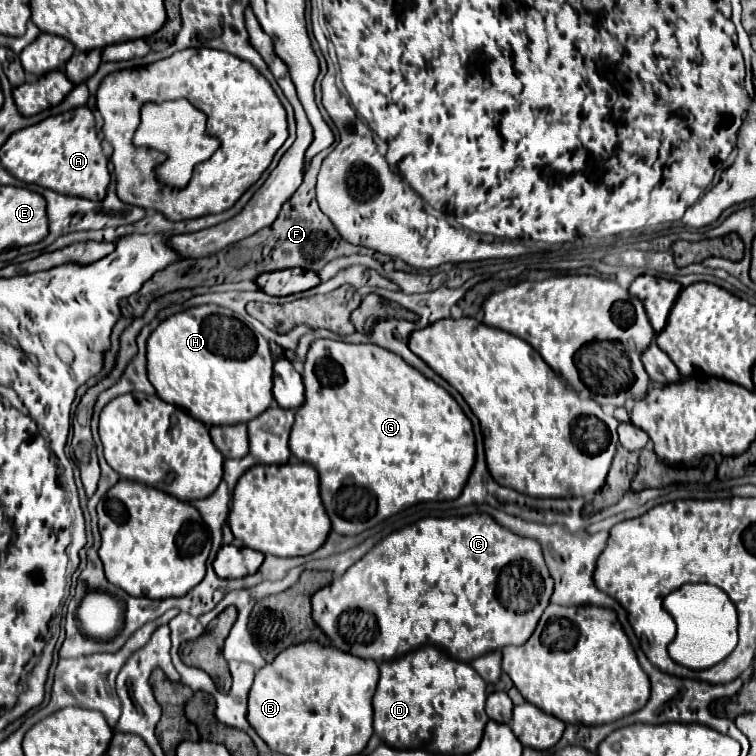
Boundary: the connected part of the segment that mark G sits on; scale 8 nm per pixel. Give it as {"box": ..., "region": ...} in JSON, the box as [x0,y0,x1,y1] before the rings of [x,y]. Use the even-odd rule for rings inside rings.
{"box":[290,340,474,534],"region":[[[314,340],[310,350],[308,350],[308,358],[304,362],[304,386],[306,386],[306,402],[296,410],[296,422],[292,426],[292,434],[290,434],[290,452],[306,464],[312,464],[318,472],[320,478],[320,496],[322,496],[322,504],[326,508],[326,514],[332,520],[332,530],[338,534],[360,534],[368,528],[374,528],[376,524],[384,522],[386,518],[390,518],[392,514],[398,514],[404,508],[410,508],[414,504],[420,502],[428,502],[428,500],[454,500],[460,496],[466,478],[474,466],[474,432],[472,432],[472,424],[470,420],[462,414],[460,406],[454,402],[454,398],[440,388],[438,384],[430,382],[426,376],[422,376],[418,370],[414,370],[410,364],[406,364],[398,354],[384,350],[380,346],[374,344],[348,344],[348,342],[338,342],[338,340]]]}

